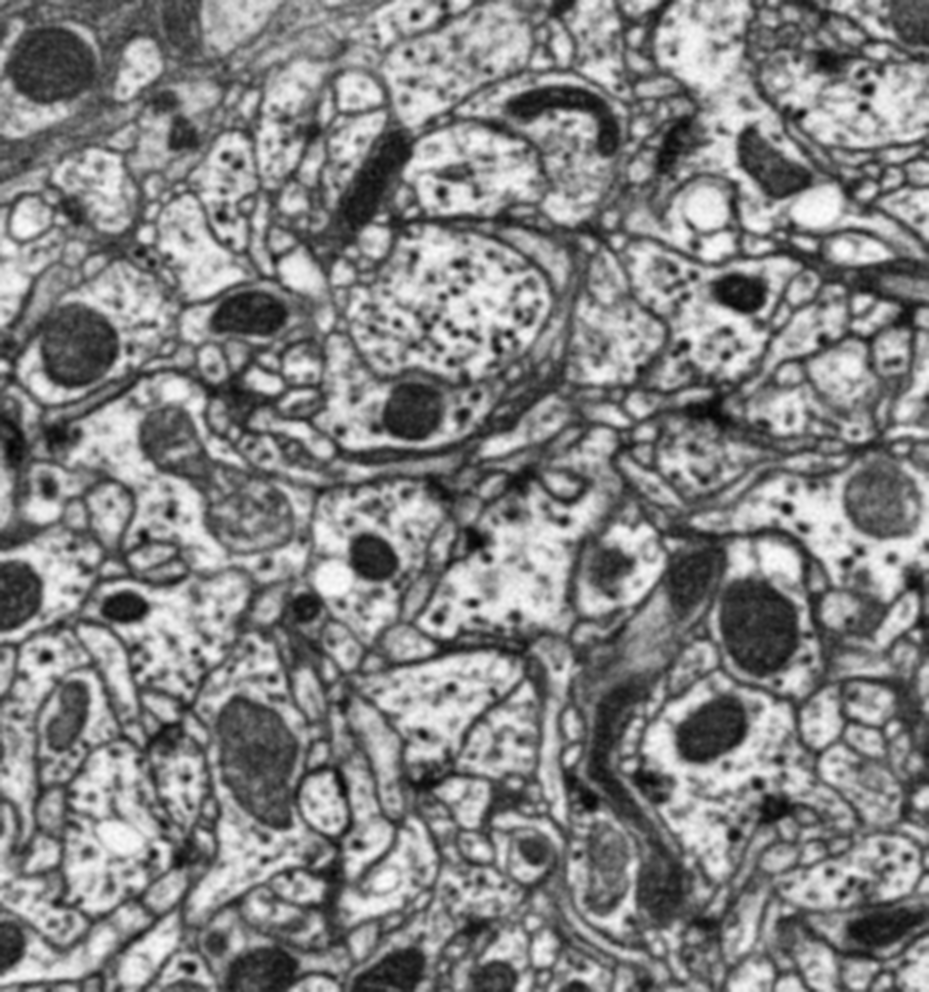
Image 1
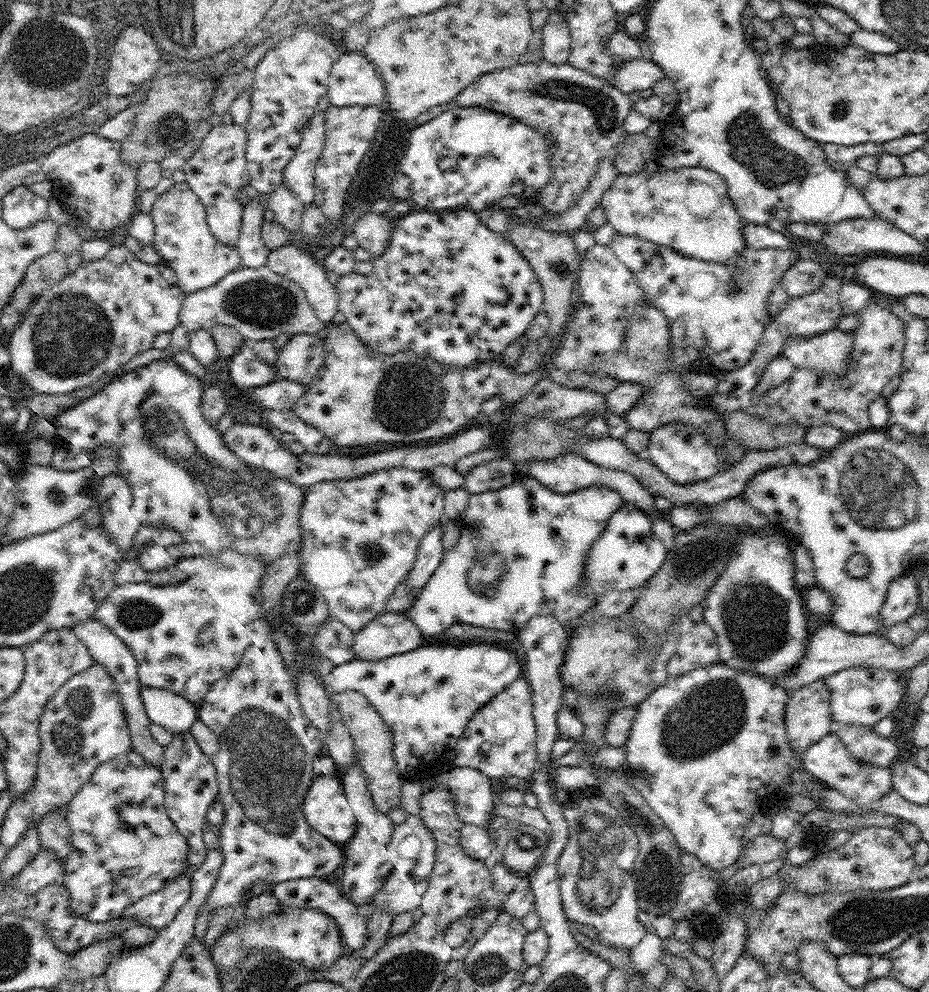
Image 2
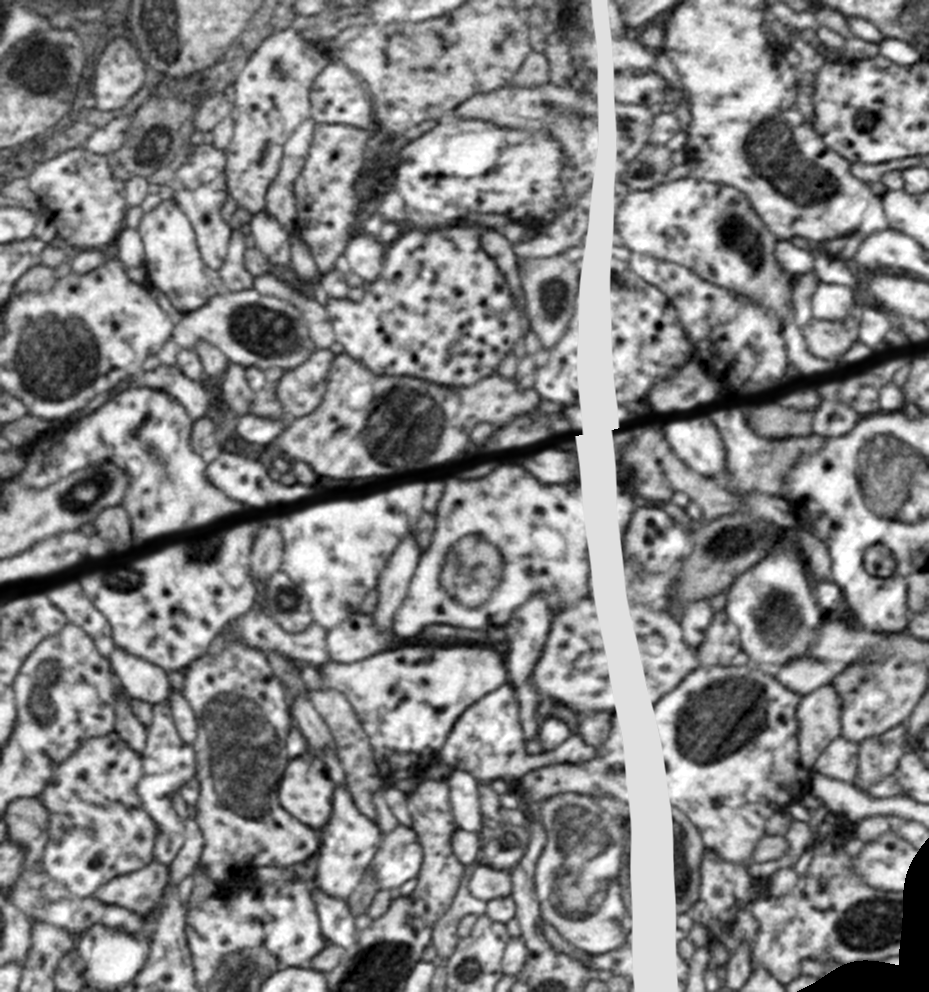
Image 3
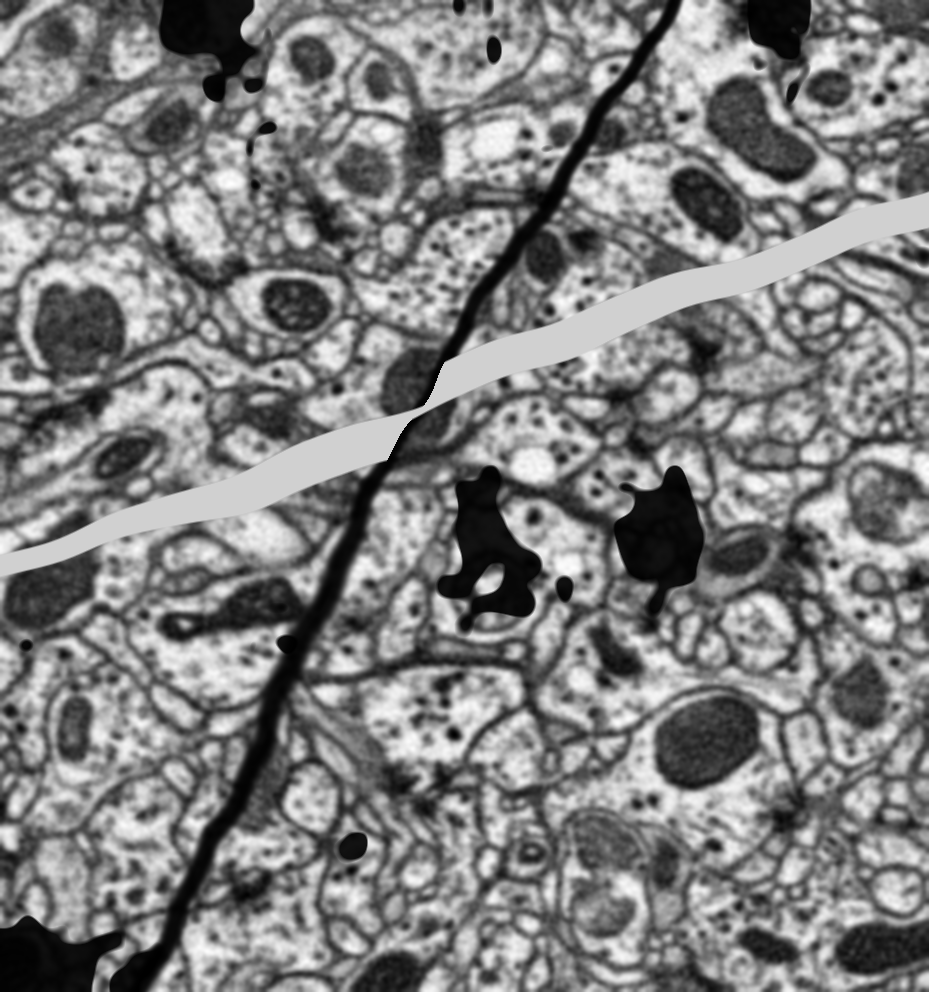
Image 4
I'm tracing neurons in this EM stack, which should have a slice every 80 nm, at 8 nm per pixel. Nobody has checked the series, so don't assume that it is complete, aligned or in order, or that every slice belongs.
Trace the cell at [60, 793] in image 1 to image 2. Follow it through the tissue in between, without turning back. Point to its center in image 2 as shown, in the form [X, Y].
[54, 833]

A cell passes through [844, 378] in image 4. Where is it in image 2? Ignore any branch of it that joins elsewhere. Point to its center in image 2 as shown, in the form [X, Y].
[878, 344]

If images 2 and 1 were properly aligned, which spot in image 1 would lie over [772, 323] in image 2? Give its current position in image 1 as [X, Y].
[778, 331]

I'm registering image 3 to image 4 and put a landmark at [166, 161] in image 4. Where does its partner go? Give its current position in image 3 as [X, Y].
[146, 185]

